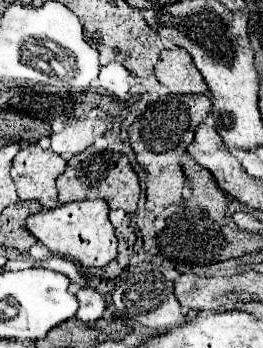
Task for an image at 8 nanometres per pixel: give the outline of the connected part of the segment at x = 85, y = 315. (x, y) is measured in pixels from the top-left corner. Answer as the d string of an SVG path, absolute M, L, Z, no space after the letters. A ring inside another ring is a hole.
M93 288L79 290L77 298L79 298L77 318L79 318L81 322L95 322L95 320L99 320L99 318L105 314L105 310L107 310L105 298L103 298L97 290L93 290Z

